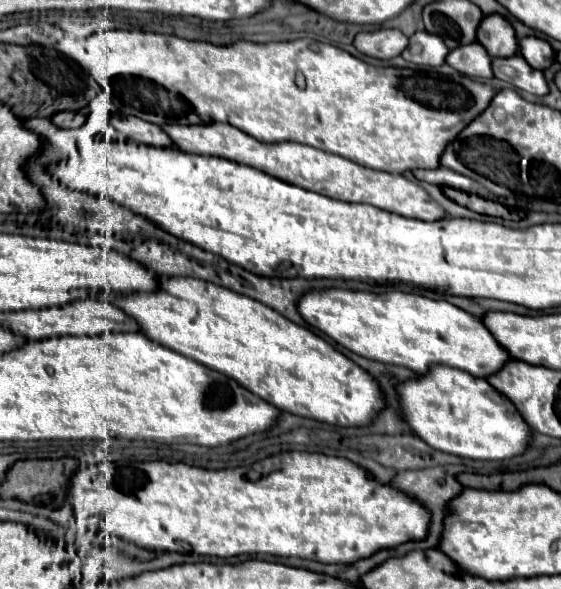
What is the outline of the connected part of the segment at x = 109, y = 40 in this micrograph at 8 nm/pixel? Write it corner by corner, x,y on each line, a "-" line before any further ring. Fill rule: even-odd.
109,30
97,32
85,40
65,38
57,44
57,50
83,66
95,80
109,80
113,88
113,104
121,114
131,114
159,126
225,122
241,128
241,132
249,136
257,136
261,142
272,144
291,140
309,144
389,174
439,168
445,144
455,140
455,136
475,120
497,94
495,84
479,82
469,76
463,76
463,84
457,84
449,78
445,80
435,70
375,68
337,46
315,42
311,38
267,44
239,40
231,46
215,46
209,42
141,30
-
297,70
303,70
307,82
303,90
295,86

